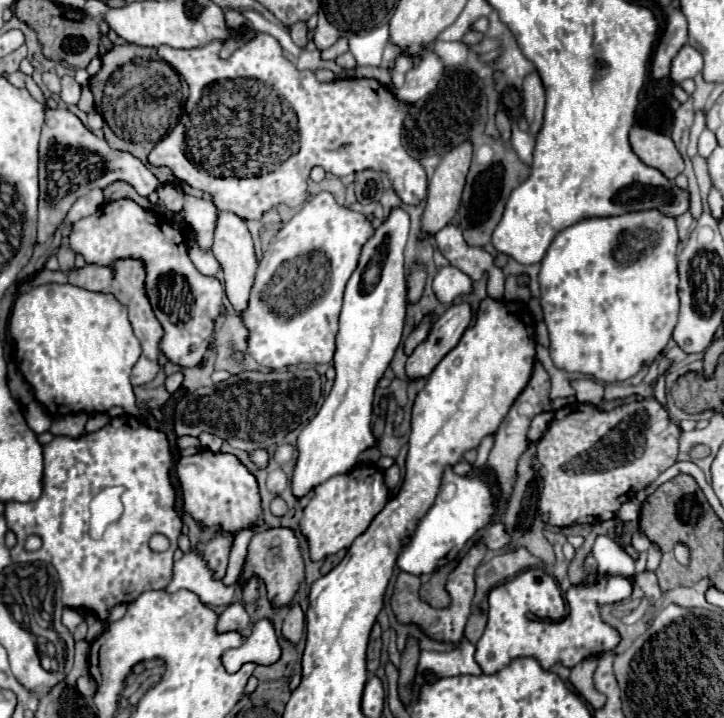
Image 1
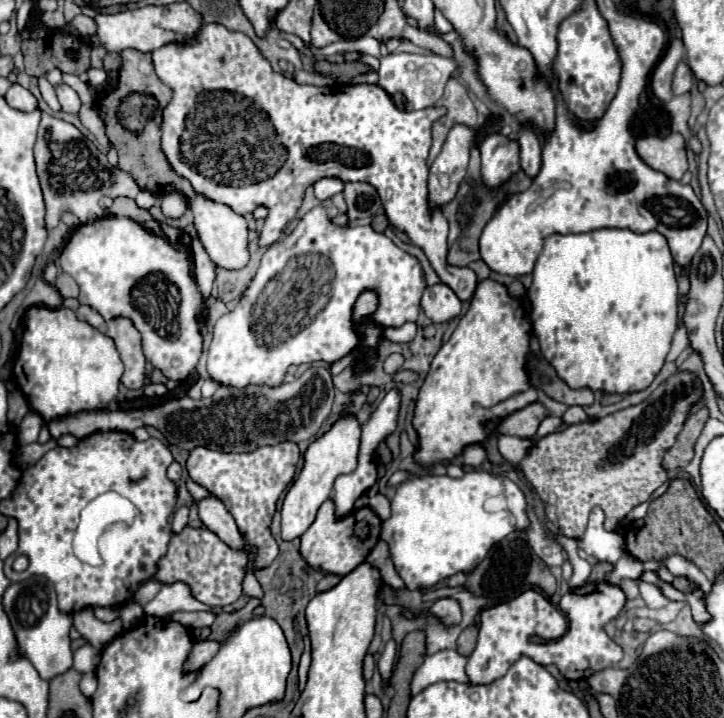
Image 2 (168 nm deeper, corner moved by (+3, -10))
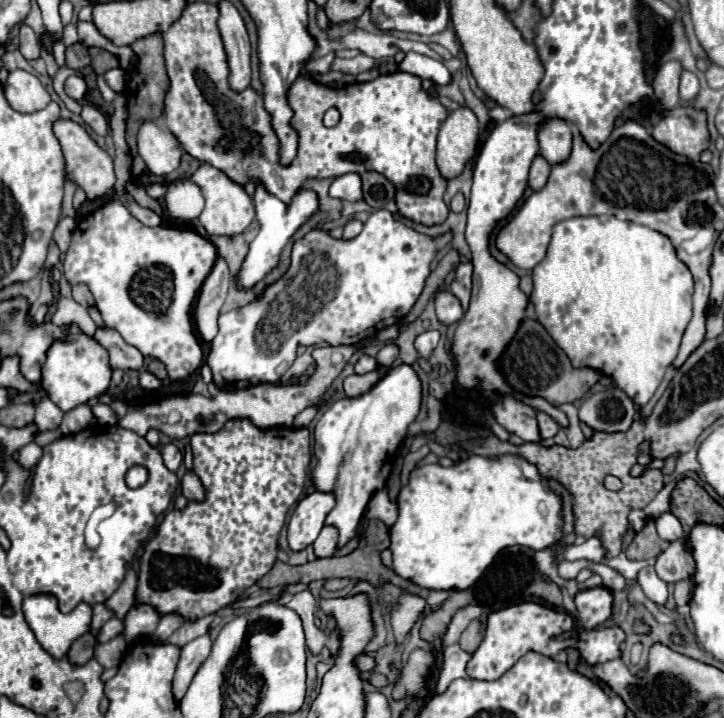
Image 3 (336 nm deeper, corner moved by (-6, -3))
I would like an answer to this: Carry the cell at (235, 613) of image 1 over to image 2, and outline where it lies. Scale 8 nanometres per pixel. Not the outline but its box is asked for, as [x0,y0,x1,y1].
[183,640,219,672]

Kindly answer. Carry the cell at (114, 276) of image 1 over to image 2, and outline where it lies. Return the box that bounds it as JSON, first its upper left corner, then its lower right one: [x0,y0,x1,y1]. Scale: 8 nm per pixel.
[77,306,145,388]

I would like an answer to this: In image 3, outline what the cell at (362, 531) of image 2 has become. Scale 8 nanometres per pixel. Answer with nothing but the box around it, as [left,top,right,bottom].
[314,525,338,557]

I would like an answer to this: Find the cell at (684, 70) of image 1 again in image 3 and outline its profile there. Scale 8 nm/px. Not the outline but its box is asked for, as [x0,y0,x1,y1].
[680,71,698,101]

